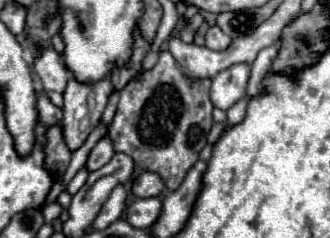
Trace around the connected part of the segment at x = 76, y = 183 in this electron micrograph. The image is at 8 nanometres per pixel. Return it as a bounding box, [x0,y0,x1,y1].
[67,167,88,196]

